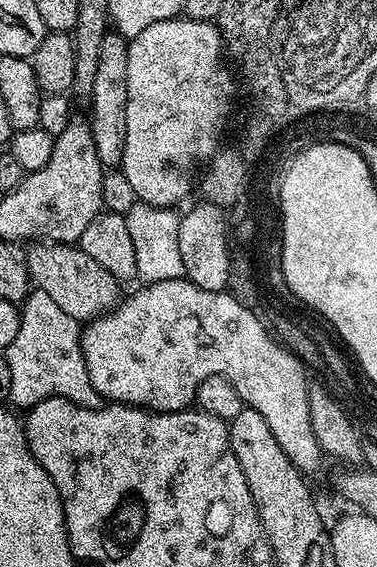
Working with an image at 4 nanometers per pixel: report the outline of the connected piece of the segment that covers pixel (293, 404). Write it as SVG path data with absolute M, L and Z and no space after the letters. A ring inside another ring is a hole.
M183 278L146 283L140 288L143 289L136 290L131 297L123 296L109 313L103 313L102 316L95 317L83 328L82 350L84 351L84 363L88 367L88 379L92 379L92 387L96 387L96 391L102 398L107 402L119 405L137 405L155 413L178 413L181 409L189 409L195 404L196 398L199 396L200 383L204 383L204 379L208 379L208 375L224 375L224 379L228 379L228 383L232 383L232 387L236 387L243 406L260 411L260 415L264 415L264 423L268 423L268 427L272 427L272 435L276 435L276 443L280 443L280 447L284 447L288 459L292 459L294 466L304 475L311 475L310 473L316 472L321 467L322 461L324 462L324 454L316 439L316 431L312 431L312 415L308 411L308 399L311 390L311 386L306 385L308 370L296 355L290 353L283 344L275 340L271 330L264 324L263 318L249 310L229 291L221 293L204 291L200 287L196 287L196 283Z

